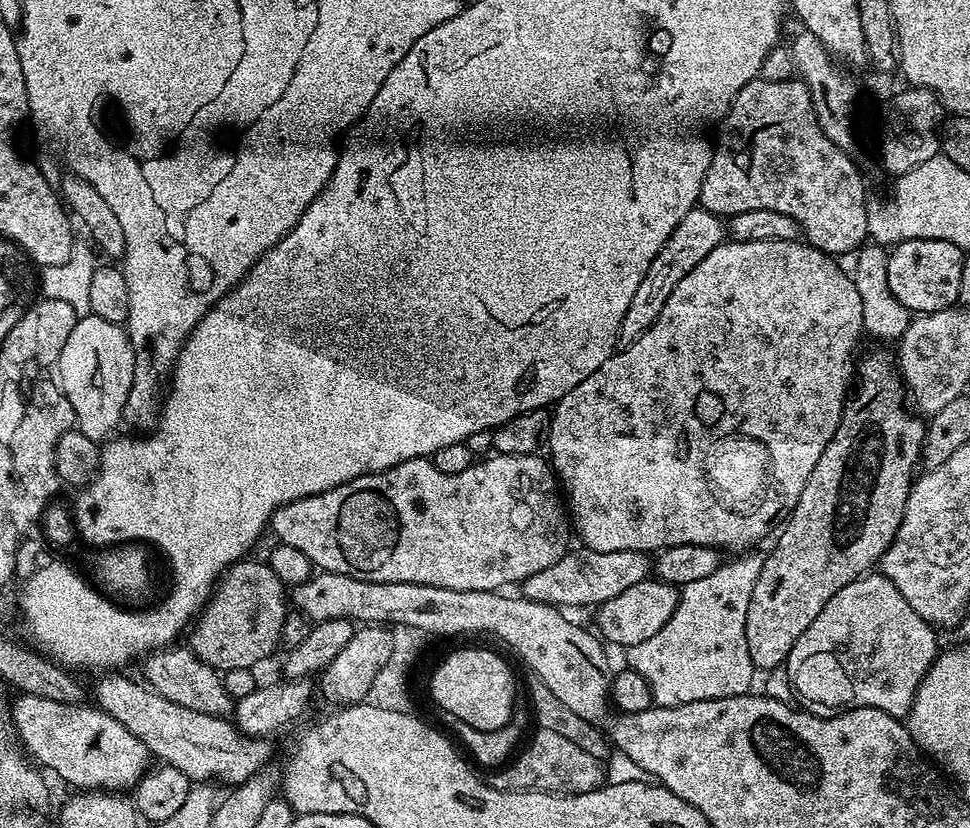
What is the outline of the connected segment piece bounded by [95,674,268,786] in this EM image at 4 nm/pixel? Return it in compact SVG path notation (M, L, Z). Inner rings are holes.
M104 674L96 684L95 703L101 712L107 712L109 716L122 722L130 734L134 734L148 748L157 761L174 766L182 770L188 779L193 782L216 782L216 779L225 780L228 786L243 784L251 776L256 775L265 767L268 760L267 739L253 738L236 727L231 719L211 716L210 714L198 714L198 710L186 710L186 706L178 706L178 702L170 702L159 694L145 686L139 679L131 680L124 674Z

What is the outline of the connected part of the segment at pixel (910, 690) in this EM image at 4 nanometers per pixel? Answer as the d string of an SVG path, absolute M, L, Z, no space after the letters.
M865 574L854 582L842 586L842 590L838 590L838 594L834 594L834 598L830 598L830 602L826 602L826 606L822 606L822 614L818 614L818 618L814 618L814 622L810 622L806 634L802 634L802 638L798 638L798 642L794 642L786 661L789 682L792 684L795 695L799 698L801 696L808 703L805 705L808 706L821 704L824 707L821 709L824 710L873 708L874 710L882 710L886 714L897 718L907 717L910 706L914 702L914 694L918 690L922 678L928 673L930 666L937 658L936 632L937 629L929 624L927 620L923 620L914 610L914 606L910 606L910 602L906 602L906 598L902 598L902 594L898 594L898 586L894 586L894 582L890 582L890 578L886 578L883 574Z

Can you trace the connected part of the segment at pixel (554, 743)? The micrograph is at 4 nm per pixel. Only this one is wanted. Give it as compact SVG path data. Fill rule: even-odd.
M537 727L535 731L532 741L528 745L525 743L515 753L511 762L505 763L499 770L487 773L488 785L494 790L549 792L555 796L573 796L593 792L595 788L605 783L605 765L598 758L594 758L594 754L582 750L582 746L570 742L570 738L562 738L562 734L554 734L554 730Z

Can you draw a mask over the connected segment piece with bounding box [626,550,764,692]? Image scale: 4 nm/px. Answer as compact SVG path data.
M752 550L732 559L736 560L730 561L729 564L728 561L721 563L720 568L714 570L714 574L710 574L707 578L698 578L698 582L690 582L679 589L680 601L670 618L670 622L666 622L666 626L662 626L662 630L658 630L658 634L654 634L654 638L646 638L646 642L638 642L626 649L627 667L633 668L638 674L642 674L642 678L646 678L648 684L651 684L653 680L740 680L740 688L743 688L745 692L753 687L752 675L754 675L754 669L746 642L746 610L750 610L750 594L754 594L754 582L758 582L758 574L762 570L764 556L761 553L756 553L756 550Z

